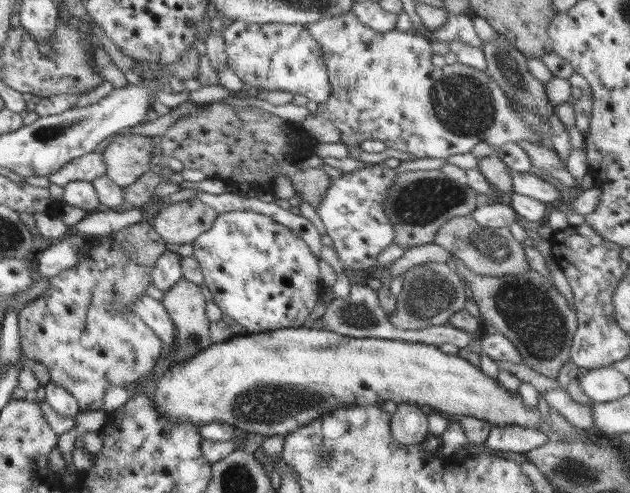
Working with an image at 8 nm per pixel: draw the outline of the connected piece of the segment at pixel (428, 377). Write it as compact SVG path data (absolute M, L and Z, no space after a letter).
M304 327L299 328L282 328L275 330L263 331L260 333L248 333L246 335L235 335L233 338L224 342L211 343L209 348L201 350L199 354L195 354L193 358L181 362L179 366L173 366L169 368L164 374L156 380L156 388L154 391L153 403L155 407L167 415L171 421L185 421L192 422L197 426L207 425L210 422L226 422L233 428L241 429L247 433L254 433L264 435L266 437L275 437L287 434L292 434L295 430L298 430L301 425L310 424L311 421L317 420L339 408L339 406L347 406L347 404L355 404L355 406L367 406L369 404L380 404L387 400L393 400L397 404L401 402L413 402L413 404L431 406L439 412L447 414L461 414L465 416L472 416L479 420L489 421L490 424L498 426L499 424L515 424L516 426L525 426L526 428L536 428L541 422L541 414L539 410L527 410L527 406L521 402L521 396L519 394L513 394L509 392L499 381L495 382L493 378L489 378L483 374L481 370L478 370L469 361L459 357L458 355L445 354L442 350L439 350L436 346L429 346L421 344L419 342L407 342L403 340L389 340L382 338L353 338L351 336L343 336L336 332L329 330Z

